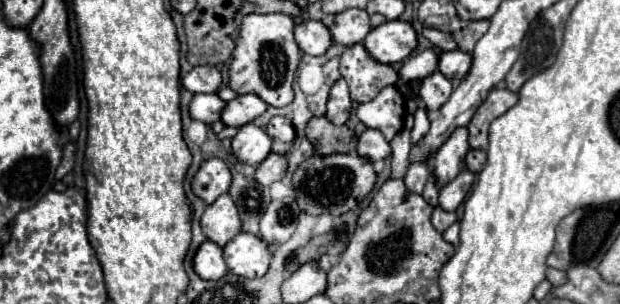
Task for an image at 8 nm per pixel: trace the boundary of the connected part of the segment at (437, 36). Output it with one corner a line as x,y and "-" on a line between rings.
425,28
425,30
423,30
423,36
425,36
427,40
431,40
431,44
433,44
433,46
437,46
439,50
443,50
443,52
447,52
447,50
455,50
455,48
457,48
457,44
455,44
453,36
451,36
451,34
447,34
447,32

